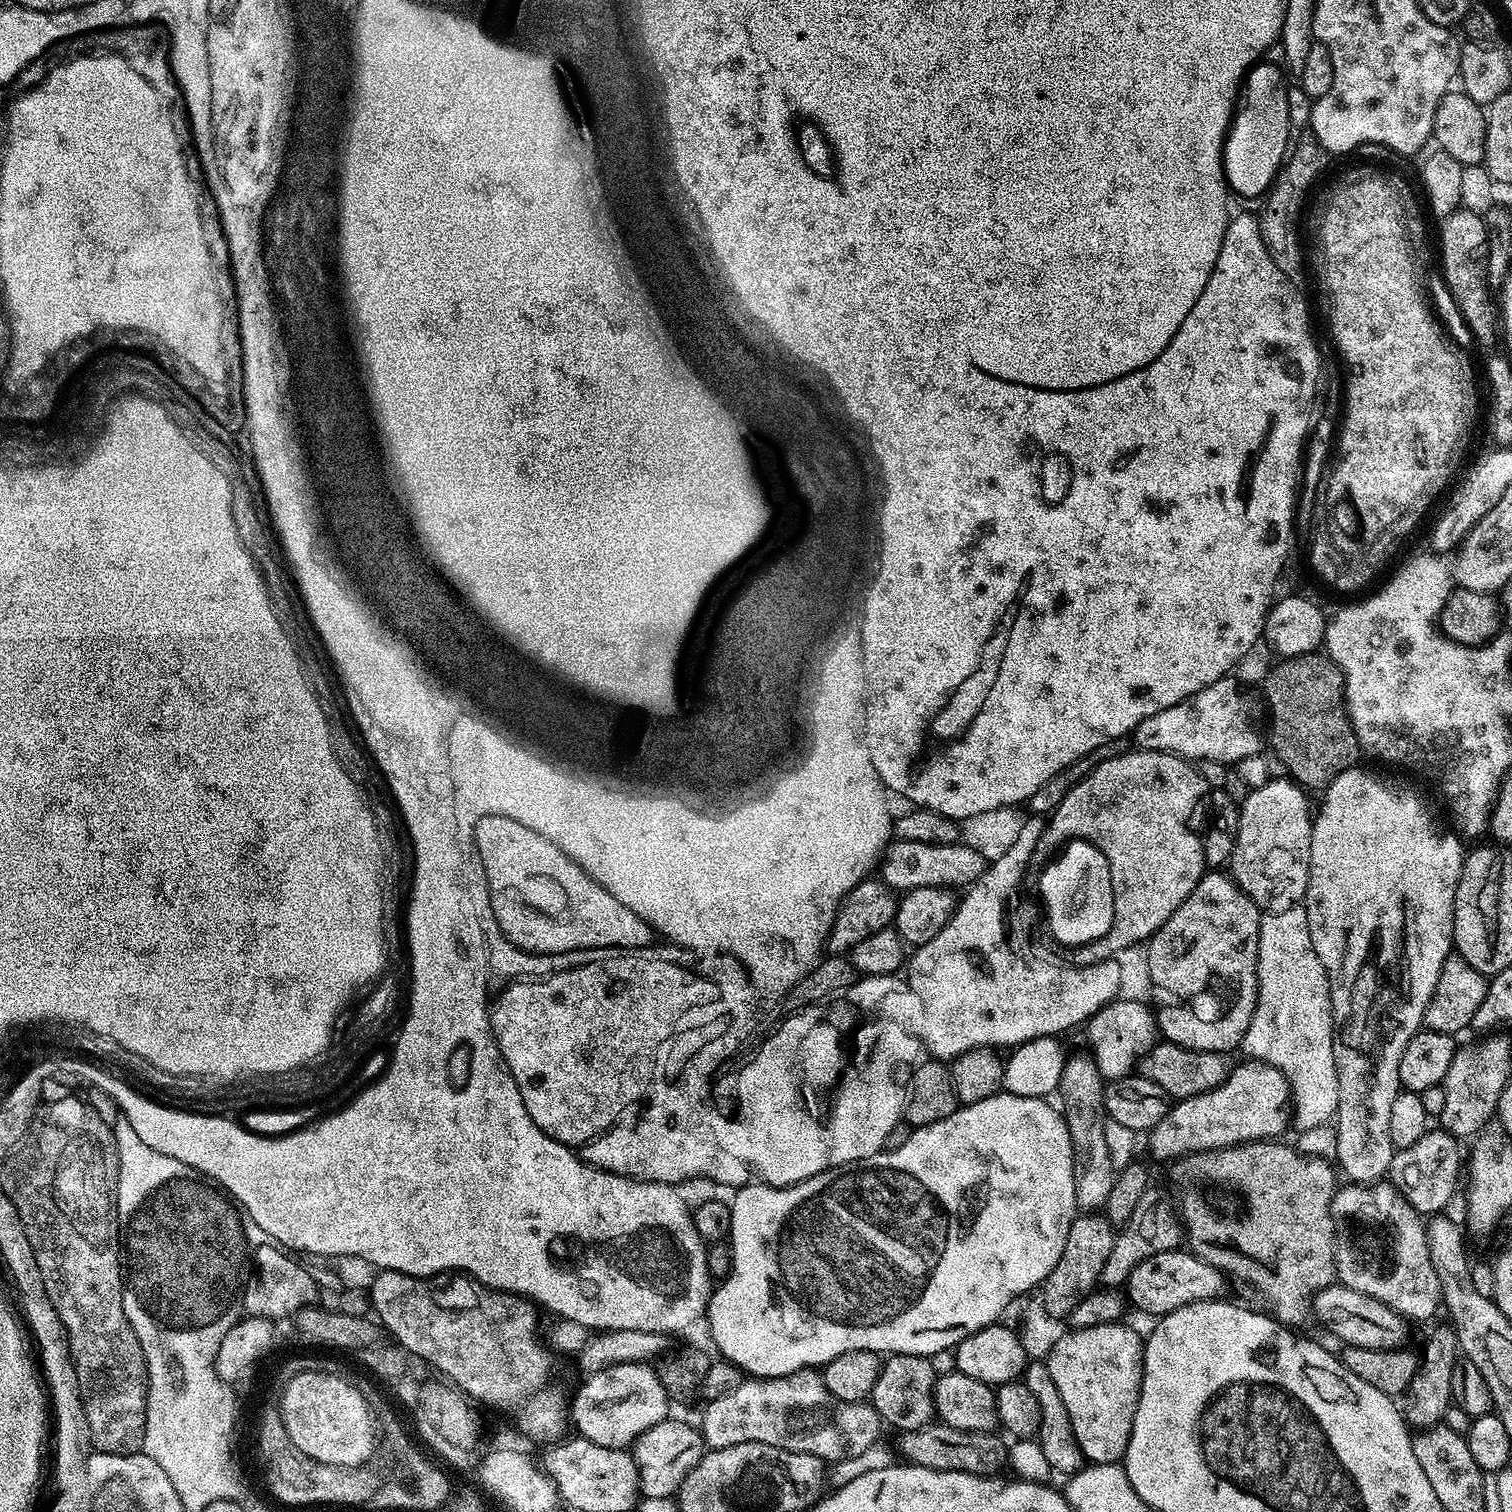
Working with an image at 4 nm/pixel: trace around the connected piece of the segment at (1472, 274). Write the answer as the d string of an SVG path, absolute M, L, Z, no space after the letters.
M1457 210L1443 217L1438 240L1438 260L1442 265L1444 281L1453 296L1458 310L1470 332L1484 344L1497 343L1498 308L1494 296L1488 293L1488 226L1485 217L1478 212Z

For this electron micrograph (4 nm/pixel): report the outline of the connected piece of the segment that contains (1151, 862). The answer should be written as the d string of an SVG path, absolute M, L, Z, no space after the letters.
M1133 750L1104 760L1091 771L1089 776L1081 775L1077 779L1070 794L1066 794L1066 798L1062 798L1060 805L1051 813L1030 863L1033 869L1043 869L1050 858L1055 857L1071 840L1092 843L1108 859L1110 878L1113 880L1113 925L1096 941L1071 949L1070 960L1077 968L1096 964L1099 960L1111 960L1120 954L1116 952L1124 952L1135 944L1143 945L1151 940L1152 935L1171 918L1174 910L1190 898L1190 890L1198 886L1206 871L1203 839L1195 836L1188 825L1204 792L1206 796L1209 791L1195 763L1185 760L1183 756L1175 756L1173 752Z

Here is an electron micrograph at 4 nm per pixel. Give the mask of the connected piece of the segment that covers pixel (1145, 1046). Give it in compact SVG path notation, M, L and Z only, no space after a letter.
M1124 999L1113 1000L1111 1004L1094 1013L1086 1024L1088 1040L1092 1043L1091 1055L1100 1070L1100 1075L1108 1082L1133 1075L1140 1061L1158 1043L1157 1013L1151 1012L1140 1000Z

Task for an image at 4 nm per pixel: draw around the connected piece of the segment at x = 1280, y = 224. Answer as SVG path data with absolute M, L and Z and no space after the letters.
M1301 131L1299 136L1300 141L1297 142L1296 149L1294 149L1294 144L1271 184L1264 209L1258 212L1260 233L1266 242L1266 250L1278 266L1278 270L1282 270L1289 278L1297 269L1297 250L1293 236L1293 220L1296 218L1297 204L1300 203L1301 194L1309 195L1309 187L1323 174L1324 159L1326 159L1324 147L1316 141L1316 136L1312 131Z

